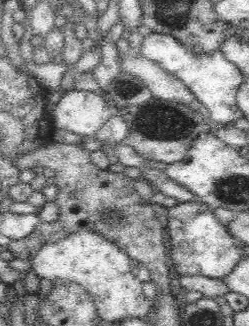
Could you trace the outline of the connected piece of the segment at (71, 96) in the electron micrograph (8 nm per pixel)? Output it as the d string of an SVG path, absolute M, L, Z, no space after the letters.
M79 89L69 91L55 106L53 113L49 114L54 130L69 130L77 138L95 135L114 115L112 108L107 107L105 101L99 97L99 92Z

